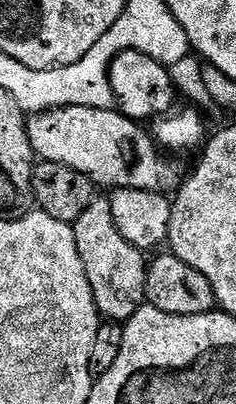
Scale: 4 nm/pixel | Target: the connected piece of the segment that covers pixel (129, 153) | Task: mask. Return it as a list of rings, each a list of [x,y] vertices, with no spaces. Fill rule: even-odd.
[[[62,106],[31,114],[25,123],[31,152],[36,159],[64,165],[87,177],[96,187],[108,186],[111,192],[148,190],[167,196],[183,184],[185,169],[175,159],[178,157],[164,156],[154,137],[148,131],[146,134],[135,119],[120,114],[118,109]]]

